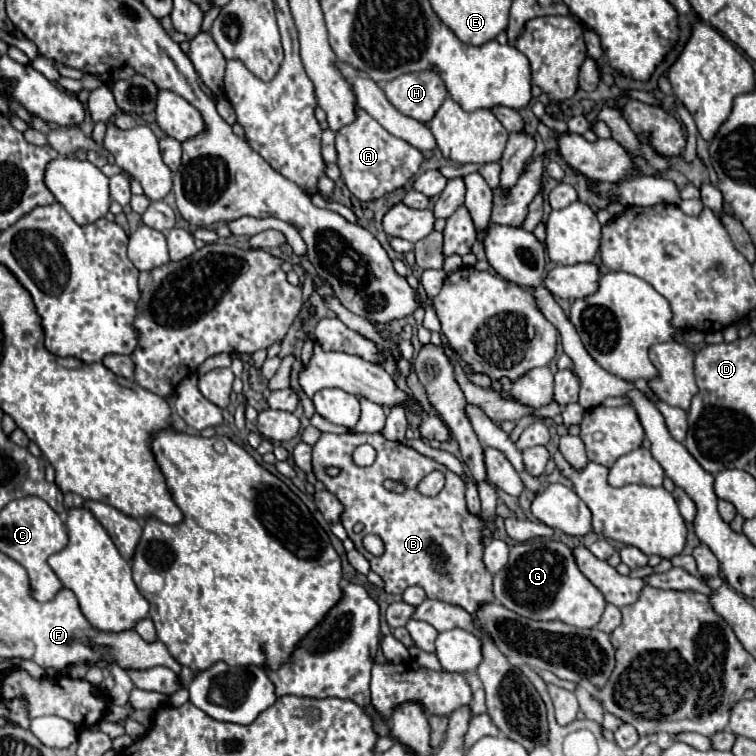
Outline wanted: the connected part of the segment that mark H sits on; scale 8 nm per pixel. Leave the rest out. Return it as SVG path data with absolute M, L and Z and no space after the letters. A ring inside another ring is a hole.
M436 71L404 73L388 81L384 93L402 115L420 123L428 123L448 97L446 85Z

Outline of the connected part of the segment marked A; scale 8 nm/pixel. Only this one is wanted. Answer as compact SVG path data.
M356 107L356 119L336 133L336 151L340 175L348 191L362 203L380 199L386 193L404 187L408 179L418 173L424 161L416 147L390 135L374 117L370 117L366 111L360 111L360 107Z

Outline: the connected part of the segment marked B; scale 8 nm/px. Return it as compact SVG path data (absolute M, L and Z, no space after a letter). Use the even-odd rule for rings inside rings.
M352 431L344 433L344 435L322 433L318 443L314 445L314 451L312 451L312 471L314 471L316 479L324 483L326 491L330 491L342 503L342 507L344 507L344 511L340 515L342 525L344 525L348 537L352 539L354 547L368 559L370 569L382 577L386 593L402 595L408 587L418 585L426 591L428 599L440 599L448 605L462 607L470 615L474 615L484 603L496 603L496 597L492 595L492 575L488 575L488 569L484 567L484 561L482 561L484 547L486 547L484 539L488 539L492 535L494 525L484 523L484 519L480 519L480 515L472 515L468 511L466 499L464 499L464 481L456 473L452 473L444 465L420 455L418 451L414 451L408 445L386 439L382 433L368 435L368 433L352 433ZM362 443L370 443L378 451L376 461L370 467L356 467L354 461L352 461L352 451ZM328 465L340 467L340 475L334 477L334 479L328 477L324 473L324 469ZM432 471L442 471L444 477L446 477L446 485L438 495L424 497L416 491L416 485L420 483L422 477L426 477ZM386 479L404 481L408 485L408 491L400 495L400 493L392 493L388 489L384 489L382 483ZM368 533L374 533L374 535L382 537L382 541L386 545L386 553L382 557L374 557L364 549L362 539Z

